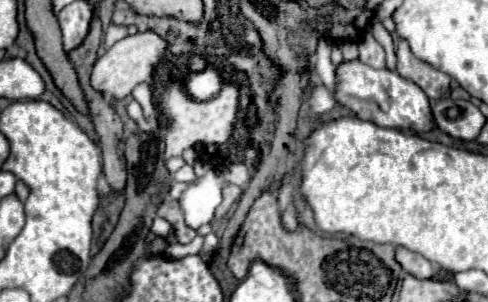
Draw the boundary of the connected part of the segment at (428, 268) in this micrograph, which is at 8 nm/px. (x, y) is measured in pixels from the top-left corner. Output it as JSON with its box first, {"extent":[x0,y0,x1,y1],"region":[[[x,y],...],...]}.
{"extent":[396,248,434,278],"region":[[[396,248],[396,260],[402,264],[402,268],[408,274],[412,274],[416,278],[432,278],[434,276],[432,264],[426,258],[418,256],[416,252],[410,252],[406,248]]]}

